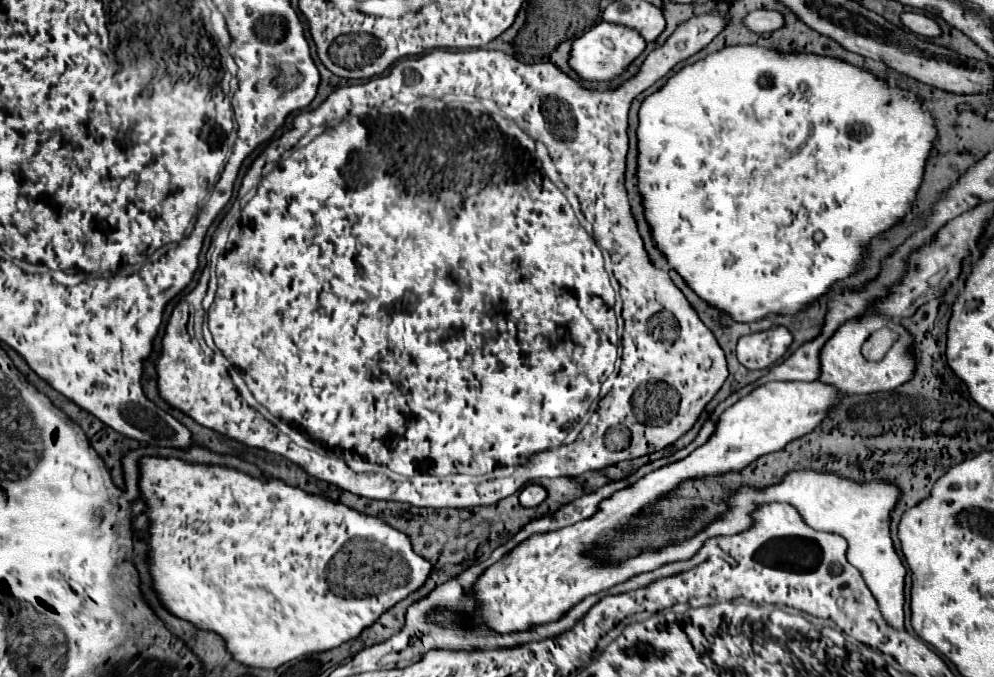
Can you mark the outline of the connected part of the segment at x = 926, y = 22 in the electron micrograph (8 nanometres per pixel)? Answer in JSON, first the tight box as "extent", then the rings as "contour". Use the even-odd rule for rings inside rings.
{"extent":[900,12,940,38],"contour":[[[904,12],[900,14],[900,22],[904,24],[906,30],[910,30],[912,34],[918,34],[918,36],[928,36],[928,38],[934,38],[934,36],[940,36],[940,28],[938,24],[924,16],[924,14],[916,14],[916,12]]]}

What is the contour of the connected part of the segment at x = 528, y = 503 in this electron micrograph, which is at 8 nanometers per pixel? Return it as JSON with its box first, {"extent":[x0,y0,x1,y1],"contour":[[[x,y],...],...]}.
{"extent":[520,484,546,508],"contour":[[[526,484],[522,490],[520,490],[520,504],[526,506],[526,508],[532,508],[532,506],[538,506],[542,500],[546,498],[546,490],[538,484]]]}

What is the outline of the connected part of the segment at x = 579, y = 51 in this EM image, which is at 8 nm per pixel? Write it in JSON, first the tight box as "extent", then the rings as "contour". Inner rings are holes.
{"extent":[568,22,646,82],"contour":[[[600,22],[590,32],[586,32],[584,36],[574,40],[572,50],[570,50],[570,58],[568,58],[568,66],[582,80],[610,82],[616,76],[620,76],[622,72],[626,72],[626,68],[644,52],[644,48],[646,48],[646,42],[642,40],[642,36],[638,36],[638,32],[634,32],[630,28],[622,28],[618,24]]]}

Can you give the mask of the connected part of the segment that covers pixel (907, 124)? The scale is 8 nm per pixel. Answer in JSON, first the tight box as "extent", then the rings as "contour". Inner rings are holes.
{"extent":[638,46,936,322],"contour":[[[728,46],[722,52],[714,52],[704,60],[684,66],[662,90],[642,102],[638,116],[638,188],[644,198],[644,214],[652,228],[654,242],[700,298],[720,312],[730,314],[736,322],[752,322],[778,312],[794,316],[800,312],[802,304],[810,304],[820,294],[828,292],[836,280],[848,278],[858,268],[864,246],[874,236],[892,228],[910,210],[918,184],[922,182],[922,168],[930,154],[932,140],[936,138],[934,122],[912,94],[890,88],[884,80],[874,78],[866,70],[826,56],[778,54],[758,46]]]}

